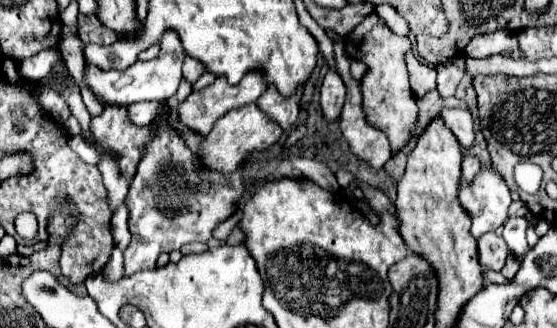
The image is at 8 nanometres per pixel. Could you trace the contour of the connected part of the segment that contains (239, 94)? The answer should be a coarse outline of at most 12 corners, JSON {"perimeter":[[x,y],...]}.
{"perimeter":[[263,75],[217,77],[179,103],[177,119],[207,137],[223,113],[255,103]]}

